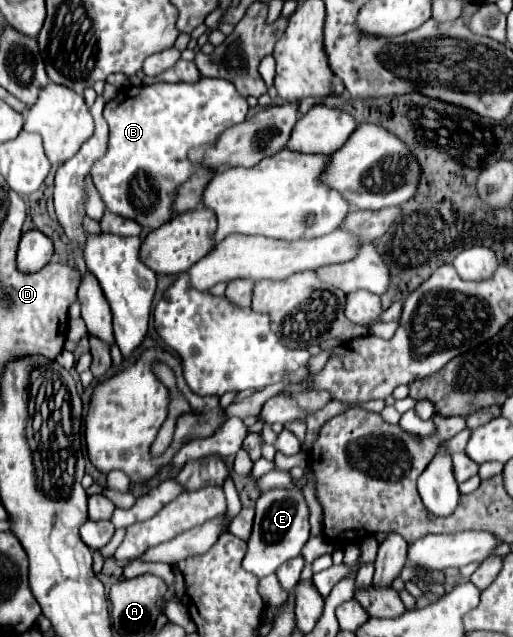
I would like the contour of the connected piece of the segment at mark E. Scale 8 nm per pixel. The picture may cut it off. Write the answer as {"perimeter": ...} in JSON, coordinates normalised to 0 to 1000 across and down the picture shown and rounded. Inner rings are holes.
{"perimeter":[[[585,766],[573,769],[522,769],[522,776],[507,776],[499,788],[499,813],[491,841],[483,848],[483,867],[472,879],[472,892],[480,898],[499,901],[503,907],[515,907],[522,901],[534,901],[538,892],[565,876],[585,873],[589,857],[604,845],[604,823],[600,823],[600,791]]]}

